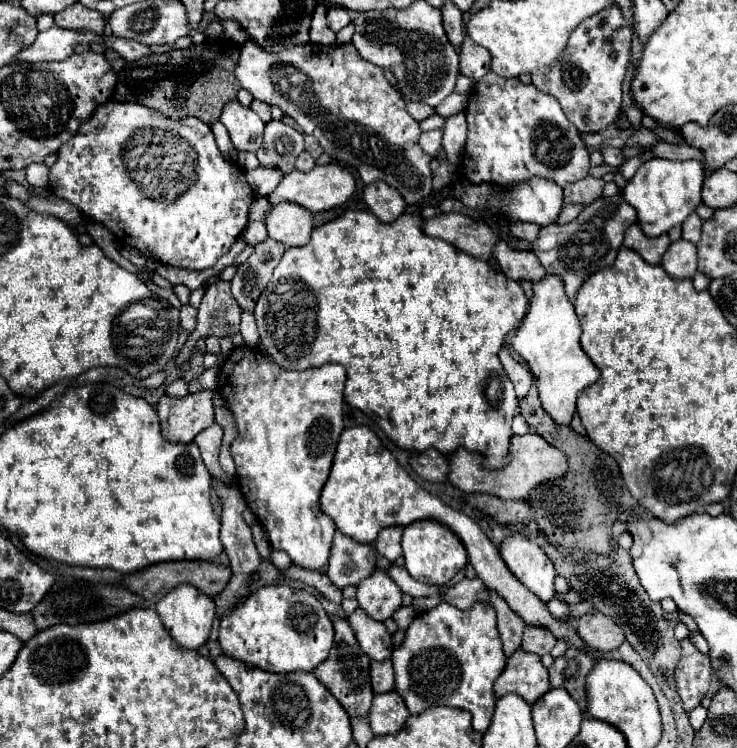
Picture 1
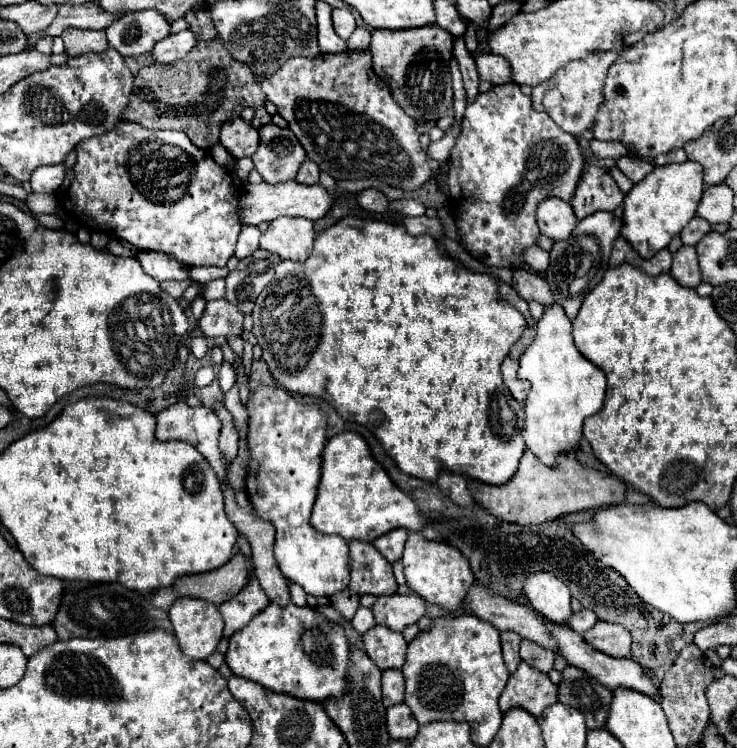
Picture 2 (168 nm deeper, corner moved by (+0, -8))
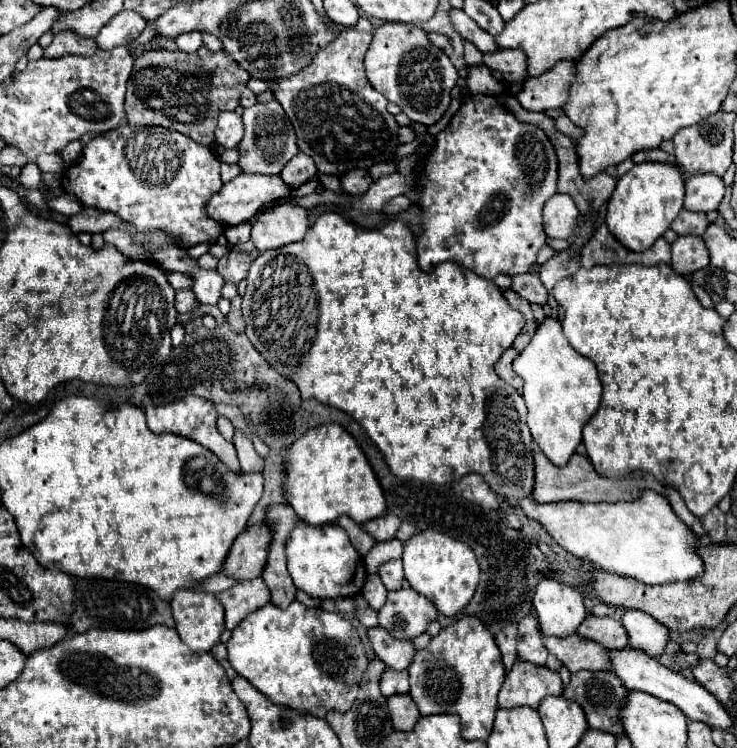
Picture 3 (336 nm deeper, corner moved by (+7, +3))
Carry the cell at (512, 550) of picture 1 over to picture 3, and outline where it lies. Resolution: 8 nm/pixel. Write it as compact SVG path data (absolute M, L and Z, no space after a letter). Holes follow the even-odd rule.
M539 579L533 591L533 607L545 635L565 637L577 631L587 611L579 591L561 585L555 579Z

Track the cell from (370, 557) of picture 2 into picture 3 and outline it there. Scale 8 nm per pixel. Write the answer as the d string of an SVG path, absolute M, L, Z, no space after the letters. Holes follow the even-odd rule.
M401 559L391 561L391 563L383 563L383 565L379 567L377 575L381 577L383 585L385 585L389 591L401 589L401 583L403 583L403 565L401 565Z

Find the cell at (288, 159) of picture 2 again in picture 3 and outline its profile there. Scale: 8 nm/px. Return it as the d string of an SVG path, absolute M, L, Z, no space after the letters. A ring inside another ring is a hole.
M277 101L271 103L257 103L243 113L243 125L245 125L245 137L239 143L239 167L243 173L263 173L263 175L279 175L285 163L299 153L295 131L291 127L291 121L287 119L283 107Z

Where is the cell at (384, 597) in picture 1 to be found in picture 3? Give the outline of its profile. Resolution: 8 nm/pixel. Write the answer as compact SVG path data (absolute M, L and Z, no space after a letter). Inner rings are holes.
M411 587L389 591L385 605L379 609L379 625L397 639L413 639L425 633L435 617L435 605Z

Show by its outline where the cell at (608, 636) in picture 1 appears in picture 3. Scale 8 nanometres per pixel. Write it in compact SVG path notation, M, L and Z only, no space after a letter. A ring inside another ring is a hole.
M587 615L585 621L579 625L577 633L585 639L591 639L605 649L625 649L629 643L629 635L625 633L625 627L621 621L613 617L595 617Z

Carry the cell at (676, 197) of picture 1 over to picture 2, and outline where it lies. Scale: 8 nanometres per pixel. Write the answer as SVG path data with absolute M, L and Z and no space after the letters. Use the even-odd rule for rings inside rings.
M688 160L682 164L656 166L626 194L620 234L642 258L652 258L656 252L666 248L670 240L678 236L682 228L696 216L702 188L702 168L696 162Z

